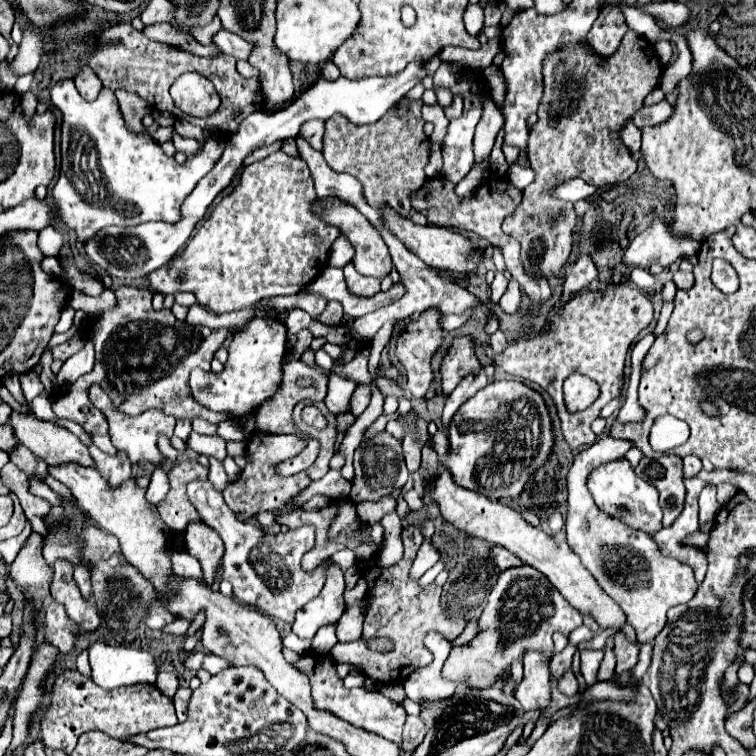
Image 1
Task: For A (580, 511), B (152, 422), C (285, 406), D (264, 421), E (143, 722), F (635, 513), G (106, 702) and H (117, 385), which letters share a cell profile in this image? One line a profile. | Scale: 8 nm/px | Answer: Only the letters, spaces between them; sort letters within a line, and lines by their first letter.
A
B
C D
E G
F
H

